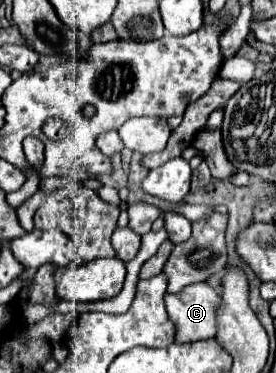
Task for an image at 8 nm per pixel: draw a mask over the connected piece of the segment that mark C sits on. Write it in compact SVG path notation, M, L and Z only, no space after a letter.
M207 283L185 287L181 295L167 295L165 305L177 327L175 343L205 341L217 335L217 309L221 307L221 297Z

